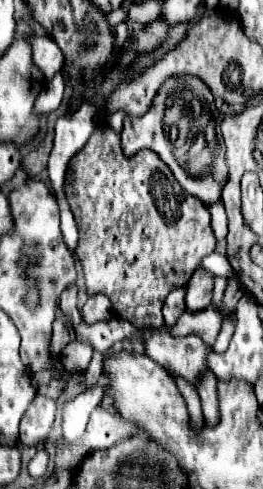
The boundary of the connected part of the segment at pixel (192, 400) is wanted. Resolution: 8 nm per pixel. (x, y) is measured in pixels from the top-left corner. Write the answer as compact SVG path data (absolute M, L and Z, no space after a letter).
M181 377L175 378L175 382L187 404L190 414L190 425L205 425L201 408L201 400L195 387L184 379L181 379Z

